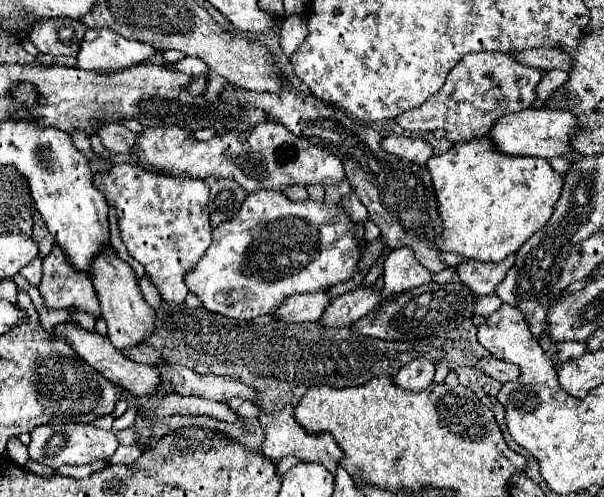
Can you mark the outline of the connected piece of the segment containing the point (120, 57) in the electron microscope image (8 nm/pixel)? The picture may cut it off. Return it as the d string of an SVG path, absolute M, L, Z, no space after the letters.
M87 29L77 55L77 67L115 71L143 63L153 53L153 45L125 39L111 29Z

